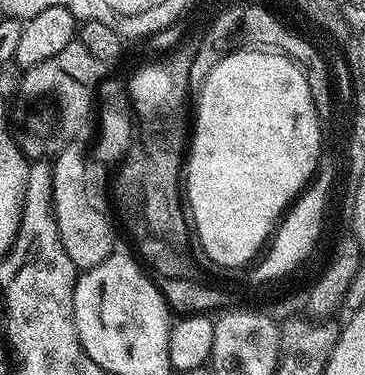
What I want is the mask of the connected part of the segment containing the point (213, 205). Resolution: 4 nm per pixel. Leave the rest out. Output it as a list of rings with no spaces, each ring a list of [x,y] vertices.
[[[259,49],[254,55],[221,57],[210,69],[194,103],[194,130],[190,135],[190,150],[186,155],[186,203],[188,199],[188,207],[192,210],[190,223],[196,232],[199,250],[204,250],[216,262],[217,268],[222,269],[227,263],[242,264],[242,260],[248,259],[248,255],[252,255],[252,251],[256,251],[256,243],[260,243],[260,239],[264,239],[266,225],[270,225],[272,218],[283,212],[282,200],[288,199],[289,193],[296,191],[296,186],[304,182],[306,169],[311,169],[312,158],[314,158],[314,121],[312,117],[315,113],[314,101],[311,99],[304,71],[283,53],[277,53],[272,49]]]

